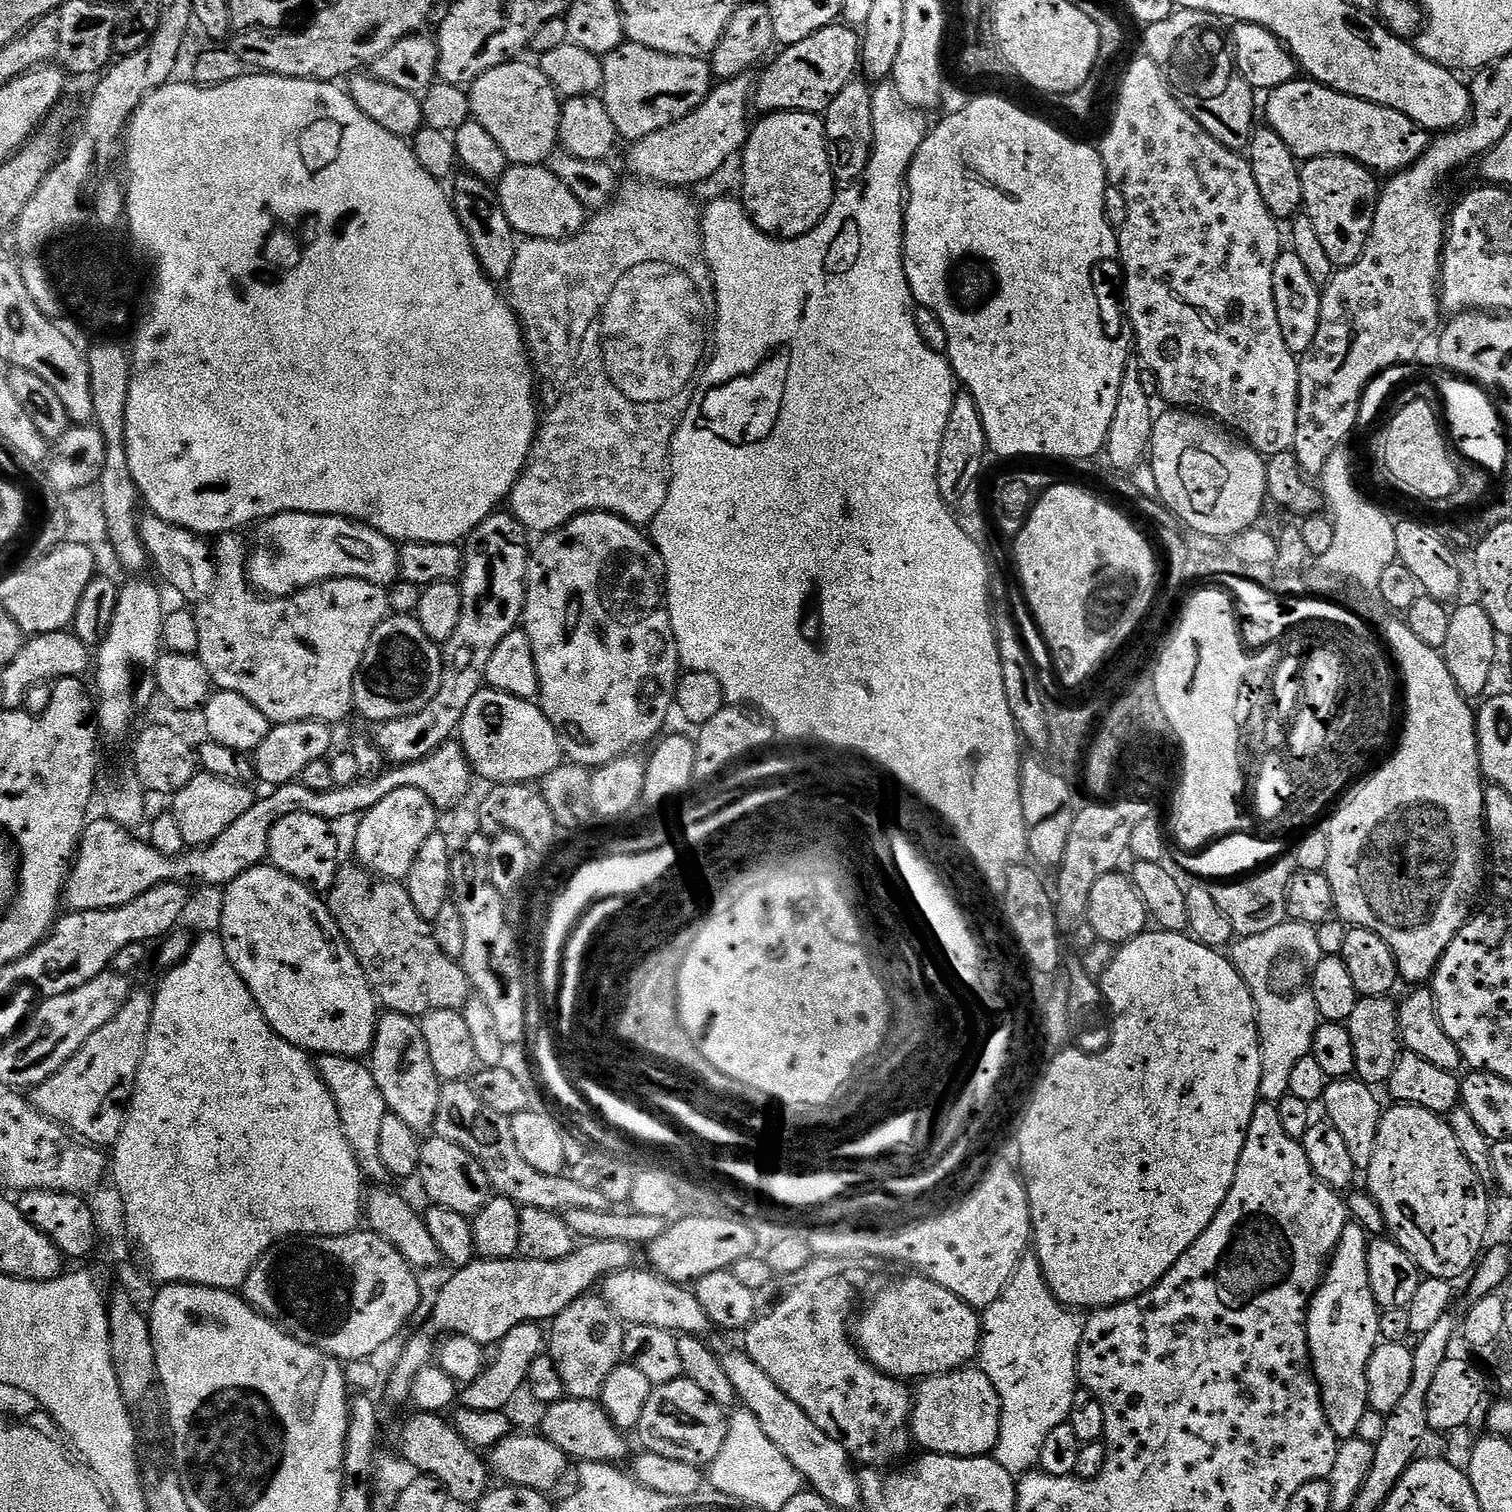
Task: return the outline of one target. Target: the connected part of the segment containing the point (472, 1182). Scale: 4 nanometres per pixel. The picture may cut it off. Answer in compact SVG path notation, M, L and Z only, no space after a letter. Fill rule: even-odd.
M433 1135L432 1140L424 1140L420 1145L420 1166L418 1169L418 1181L424 1187L426 1195L432 1199L431 1203L437 1208L454 1210L458 1214L469 1218L488 1203L493 1186L488 1181L486 1170L471 1156L462 1146L458 1146L449 1140L443 1140L438 1135Z

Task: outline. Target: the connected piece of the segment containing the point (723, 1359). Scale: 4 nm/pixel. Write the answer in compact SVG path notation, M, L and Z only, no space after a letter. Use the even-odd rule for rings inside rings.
M721 1351L719 1357L720 1365L724 1368L726 1378L735 1390L739 1403L747 1411L752 1412L754 1418L758 1418L758 1426L762 1426L766 1438L770 1438L770 1442L774 1442L774 1446L778 1446L778 1450L782 1450L782 1454L790 1458L790 1466L794 1466L794 1470L798 1470L798 1474L803 1476L805 1485L822 1498L826 1498L826 1502L830 1502L838 1510L858 1507L860 1486L856 1482L855 1474L852 1473L854 1464L848 1451L838 1442L834 1442L830 1434L823 1432L809 1418L806 1410L802 1410L798 1402L791 1400L777 1386L774 1378L770 1378L770 1374L762 1370L762 1366L758 1366L749 1358L747 1352Z

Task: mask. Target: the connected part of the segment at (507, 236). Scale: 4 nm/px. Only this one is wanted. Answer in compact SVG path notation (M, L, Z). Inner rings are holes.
M467 174L457 175L451 184L452 209L456 211L456 217L460 219L466 234L470 238L470 246L474 250L482 270L493 282L507 281L510 270L514 266L518 236L512 231L510 222L502 210L497 189L493 185Z

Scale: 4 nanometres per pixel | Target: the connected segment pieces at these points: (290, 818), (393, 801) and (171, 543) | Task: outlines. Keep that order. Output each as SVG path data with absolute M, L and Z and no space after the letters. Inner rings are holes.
M286 814L274 822L268 832L268 855L273 868L282 870L298 883L305 884L317 894L327 894L332 890L336 874L341 867L340 844L332 833L333 825L314 814Z
M403 788L394 790L394 794L386 794L378 806L374 806L370 811L363 813L359 817L360 825L356 828L356 856L361 865L367 871L389 880L397 882L403 881L410 874L410 866L414 864L414 858L430 833L437 831L436 816L438 809L422 794L422 790L413 788Z
M155 514L141 515L138 520L140 537L148 552L148 559L160 571L160 576L176 592L188 600L203 602L216 586L216 561L213 549L205 537L177 524L166 522Z

